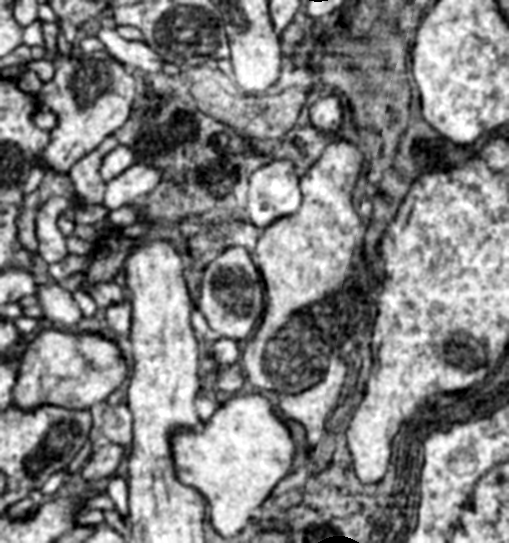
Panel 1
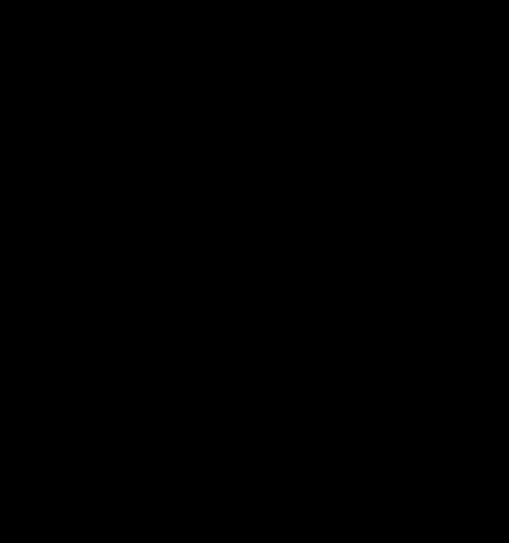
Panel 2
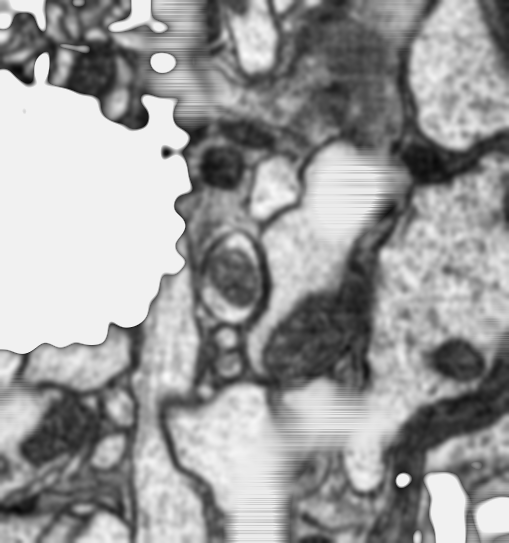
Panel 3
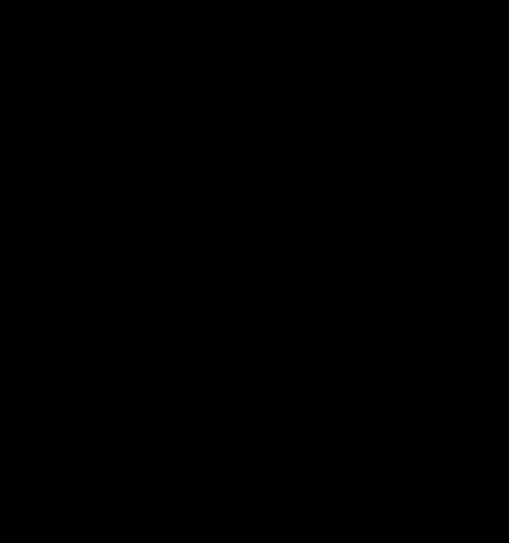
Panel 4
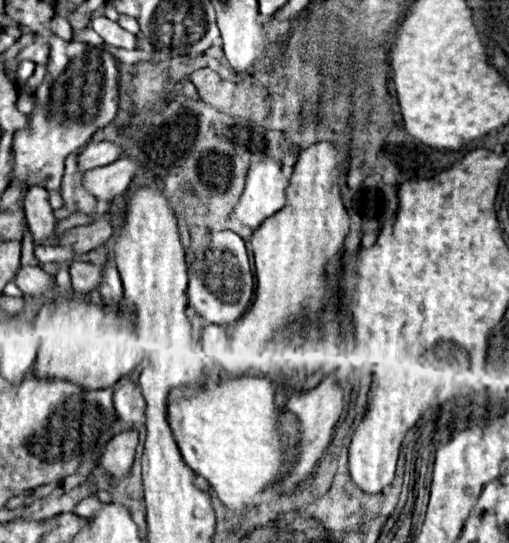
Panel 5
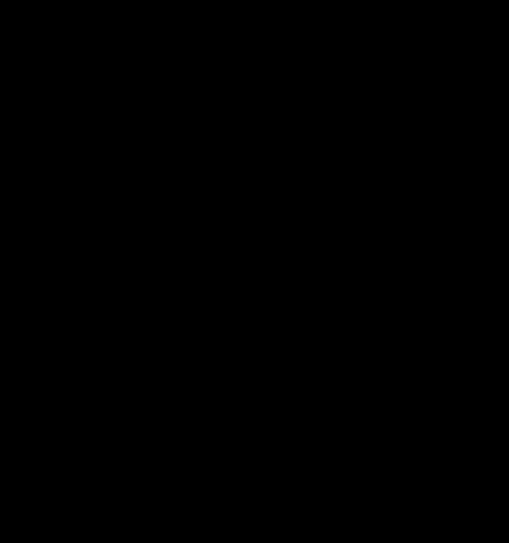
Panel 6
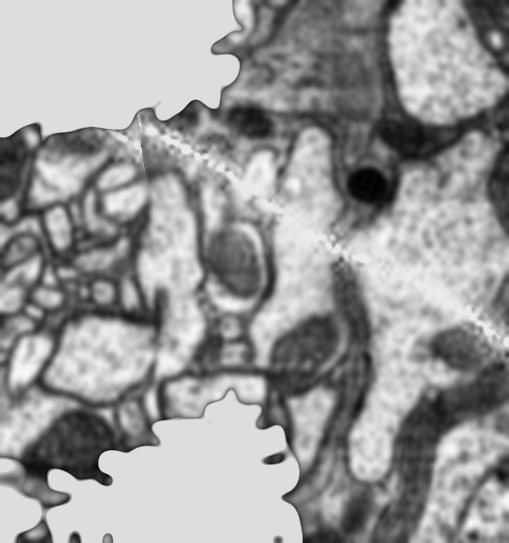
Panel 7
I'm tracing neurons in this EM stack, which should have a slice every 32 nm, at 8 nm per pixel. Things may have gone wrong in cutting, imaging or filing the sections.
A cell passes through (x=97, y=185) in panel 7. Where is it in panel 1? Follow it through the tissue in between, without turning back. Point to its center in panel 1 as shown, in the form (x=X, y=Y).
(x=115, y=163)

